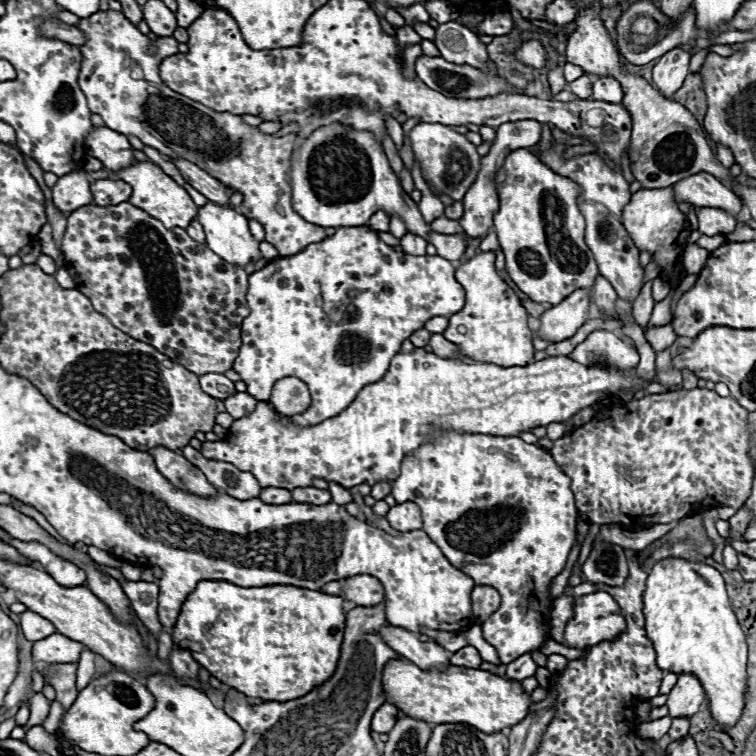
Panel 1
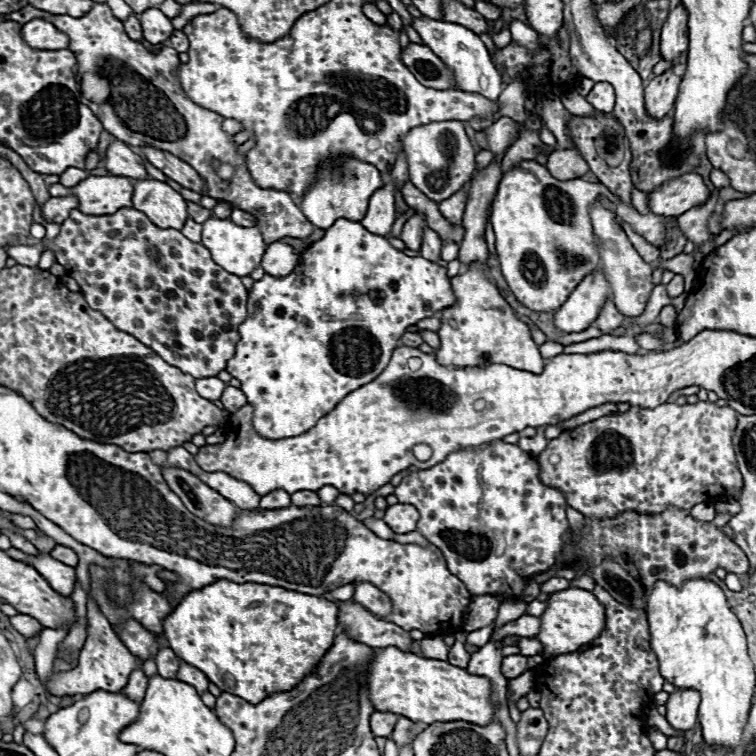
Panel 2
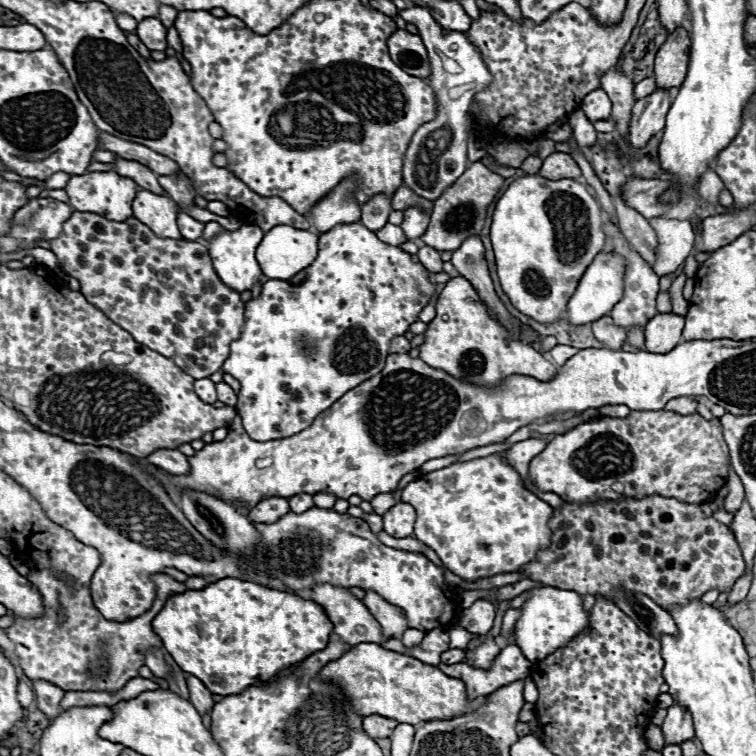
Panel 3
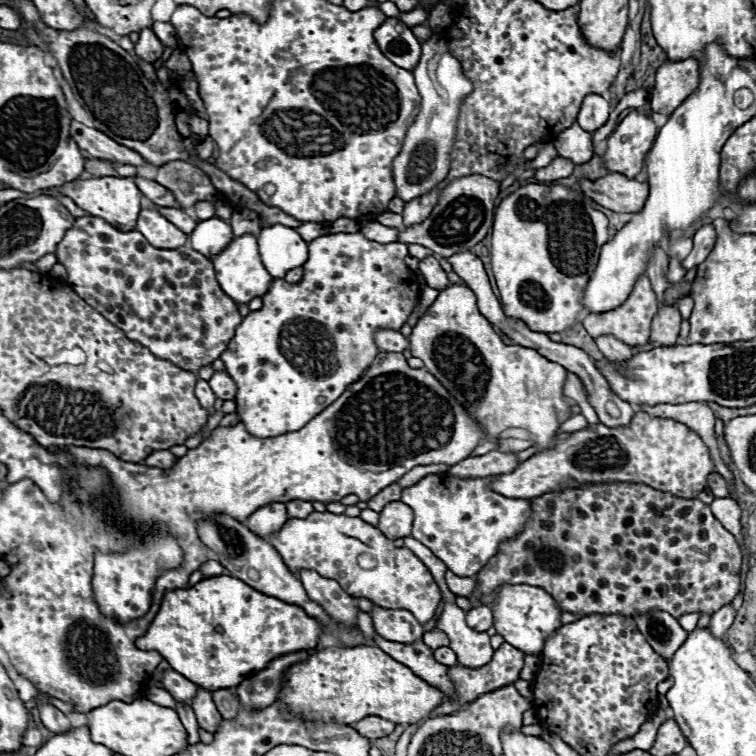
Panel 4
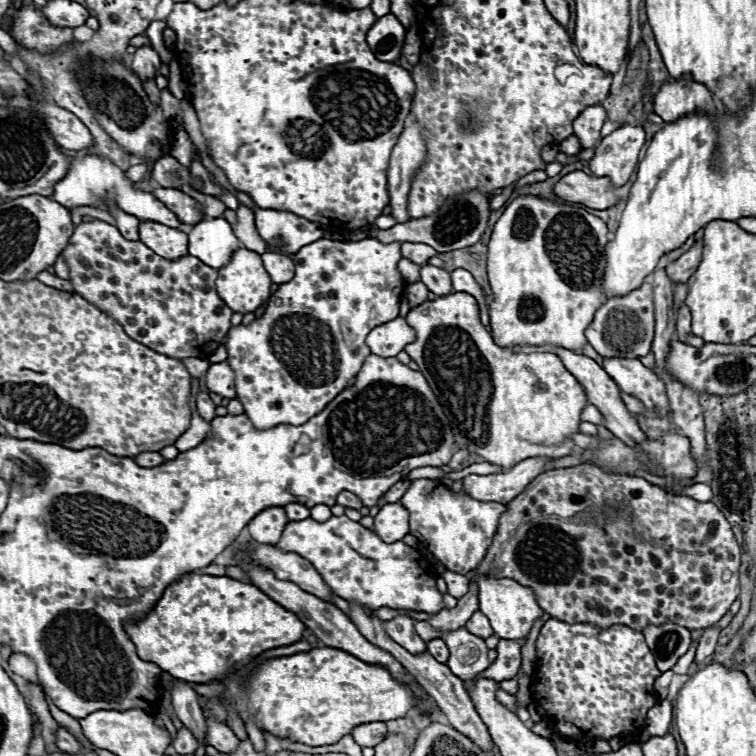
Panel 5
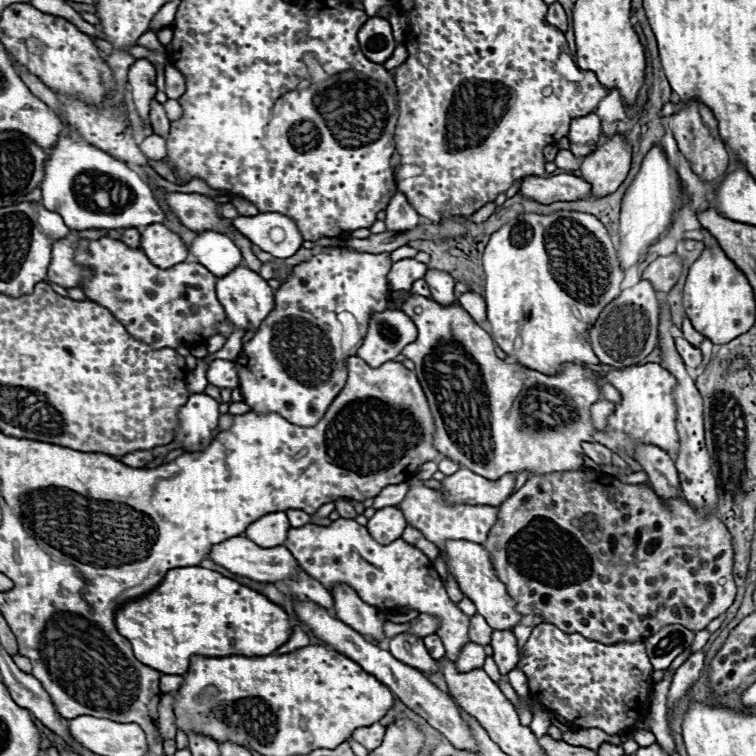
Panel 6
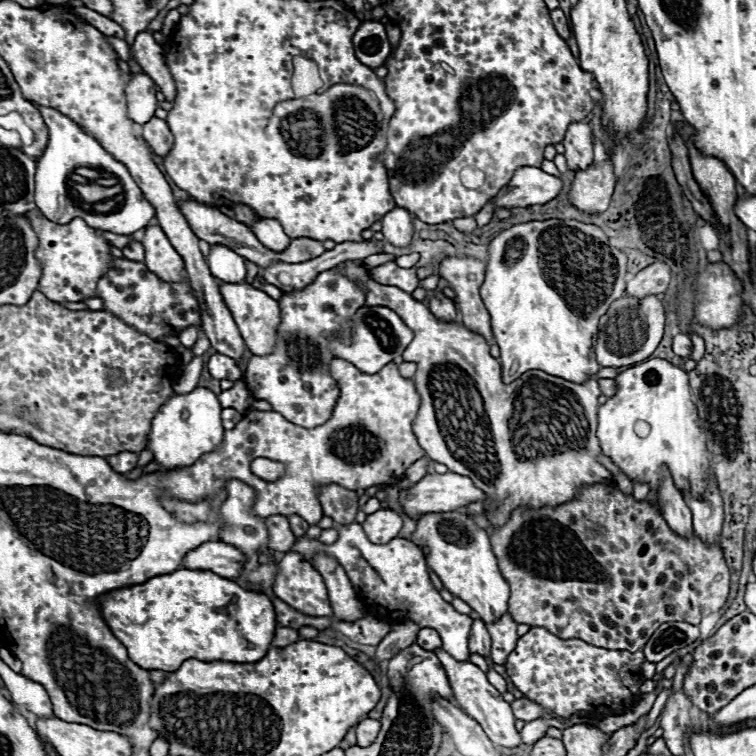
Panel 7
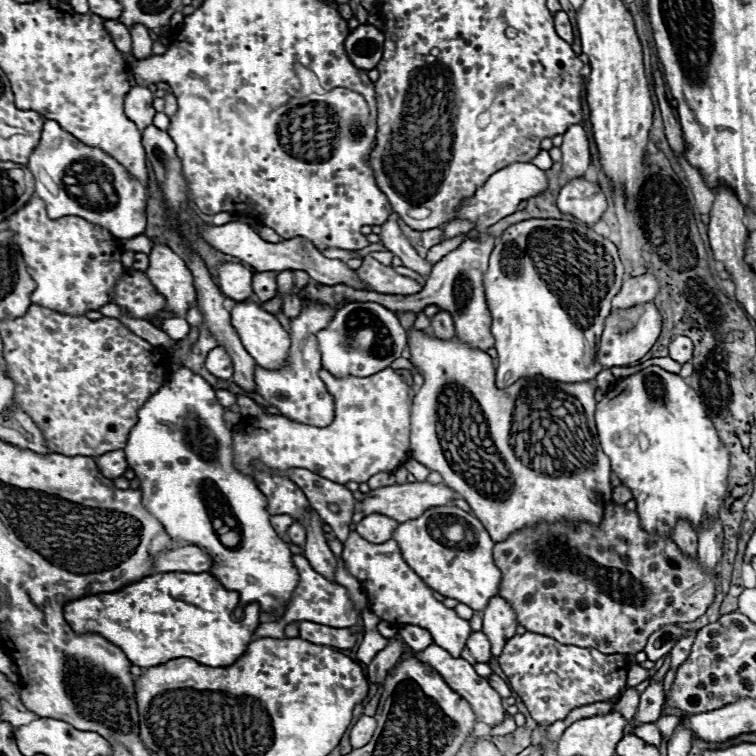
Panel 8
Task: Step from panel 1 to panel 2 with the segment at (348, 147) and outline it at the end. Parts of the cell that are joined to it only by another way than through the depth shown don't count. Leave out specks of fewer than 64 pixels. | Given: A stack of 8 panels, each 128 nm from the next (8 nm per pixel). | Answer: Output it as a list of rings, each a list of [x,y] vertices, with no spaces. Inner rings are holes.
[[[340,156],[326,160],[314,174],[314,182],[308,186],[308,190],[300,198],[300,210],[306,216],[308,222],[314,226],[326,230],[330,228],[338,218],[360,222],[368,210],[368,202],[372,194],[384,186],[384,180],[376,166],[356,160],[354,156]],[[424,226],[424,244],[422,244],[422,248],[420,248],[420,254],[422,254],[424,258],[436,262],[436,260],[440,258],[440,246],[442,246],[440,236],[438,236],[432,228]]]

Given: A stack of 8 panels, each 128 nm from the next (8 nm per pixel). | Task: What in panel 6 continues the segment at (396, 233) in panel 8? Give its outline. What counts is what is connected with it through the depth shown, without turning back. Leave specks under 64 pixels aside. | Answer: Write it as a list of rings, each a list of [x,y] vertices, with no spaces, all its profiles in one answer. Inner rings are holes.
[[[396,190],[396,194],[392,196],[388,208],[386,208],[386,228],[390,232],[406,232],[406,230],[412,230],[414,226],[418,226],[420,222],[420,216],[418,214],[410,214],[414,212],[412,208],[406,210],[406,196],[402,192]]]

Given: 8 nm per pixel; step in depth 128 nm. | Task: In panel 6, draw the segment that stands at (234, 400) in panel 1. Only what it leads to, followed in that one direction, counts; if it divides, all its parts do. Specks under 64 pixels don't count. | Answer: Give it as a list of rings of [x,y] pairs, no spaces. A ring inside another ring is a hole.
[[[214,360],[206,376],[208,376],[208,382],[218,388],[228,388],[228,390],[238,388],[238,374],[236,374],[234,362],[230,360]]]

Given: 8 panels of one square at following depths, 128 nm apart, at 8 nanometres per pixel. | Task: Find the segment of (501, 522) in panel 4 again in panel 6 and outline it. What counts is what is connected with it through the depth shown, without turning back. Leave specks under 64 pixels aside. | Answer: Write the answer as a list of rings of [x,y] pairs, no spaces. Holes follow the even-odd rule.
[[[412,478],[410,490],[406,498],[400,502],[400,510],[404,512],[410,526],[418,528],[426,540],[438,546],[438,550],[444,550],[444,544],[448,540],[472,540],[476,544],[484,544],[492,524],[496,522],[498,508],[496,506],[476,506],[476,504],[448,504],[440,492],[434,488],[424,486],[422,480]]]

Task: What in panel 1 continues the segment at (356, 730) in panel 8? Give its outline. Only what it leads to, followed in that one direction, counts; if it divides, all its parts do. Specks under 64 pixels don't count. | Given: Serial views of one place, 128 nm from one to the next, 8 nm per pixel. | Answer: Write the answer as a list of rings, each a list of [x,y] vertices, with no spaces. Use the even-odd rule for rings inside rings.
[[[384,702],[372,718],[372,730],[374,732],[388,732],[396,724],[396,720],[398,720],[398,708],[390,702]]]

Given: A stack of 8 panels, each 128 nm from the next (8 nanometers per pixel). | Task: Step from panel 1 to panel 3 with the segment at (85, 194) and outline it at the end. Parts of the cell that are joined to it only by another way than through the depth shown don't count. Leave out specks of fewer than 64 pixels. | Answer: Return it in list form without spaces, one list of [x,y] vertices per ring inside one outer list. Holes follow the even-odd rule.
[[[32,198],[26,206],[16,210],[14,226],[10,234],[14,238],[22,238],[28,248],[36,246],[40,240],[52,240],[60,236],[62,224],[72,214],[70,204],[58,202],[54,198]]]

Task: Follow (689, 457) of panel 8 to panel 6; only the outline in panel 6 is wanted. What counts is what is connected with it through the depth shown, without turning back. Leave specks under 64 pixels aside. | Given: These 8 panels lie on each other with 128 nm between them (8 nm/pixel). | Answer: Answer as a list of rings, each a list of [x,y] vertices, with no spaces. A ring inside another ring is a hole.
[[[660,364],[616,368],[606,372],[604,378],[606,382],[610,382],[614,388],[620,390],[622,404],[616,406],[614,414],[608,418],[608,430],[600,432],[600,438],[596,442],[608,446],[614,452],[624,448],[630,456],[634,454],[634,446],[638,442],[654,444],[658,448],[664,448],[674,460],[678,456],[676,404],[672,398],[672,388],[676,384],[676,378],[668,370],[664,370]]]

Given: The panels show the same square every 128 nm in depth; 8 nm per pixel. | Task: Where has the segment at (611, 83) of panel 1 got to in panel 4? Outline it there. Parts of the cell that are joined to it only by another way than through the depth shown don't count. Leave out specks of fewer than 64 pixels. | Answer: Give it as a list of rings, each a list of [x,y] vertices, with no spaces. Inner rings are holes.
[[[592,94],[592,96],[586,96],[582,102],[582,108],[578,112],[578,124],[584,130],[594,132],[606,124],[608,114],[610,114],[610,102],[602,96]]]

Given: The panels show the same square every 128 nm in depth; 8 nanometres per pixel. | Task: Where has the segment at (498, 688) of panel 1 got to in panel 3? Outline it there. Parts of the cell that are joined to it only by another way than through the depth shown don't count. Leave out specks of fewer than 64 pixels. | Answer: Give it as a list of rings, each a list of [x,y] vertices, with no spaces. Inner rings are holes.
[[[362,642],[338,660],[328,662],[320,672],[320,678],[342,686],[354,710],[362,716],[378,714],[400,724],[416,726],[428,720],[450,720],[474,712],[474,704],[468,702],[466,684],[460,678],[446,676],[432,664],[424,664],[412,656],[386,650],[374,642]]]

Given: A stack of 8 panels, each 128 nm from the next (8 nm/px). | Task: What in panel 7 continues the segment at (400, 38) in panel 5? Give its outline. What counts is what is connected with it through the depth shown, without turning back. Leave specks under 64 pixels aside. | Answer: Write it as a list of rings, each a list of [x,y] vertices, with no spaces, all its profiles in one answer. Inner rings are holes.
[[[362,22],[352,42],[354,42],[356,58],[370,68],[382,66],[392,52],[392,46],[388,42],[386,28],[382,22]]]

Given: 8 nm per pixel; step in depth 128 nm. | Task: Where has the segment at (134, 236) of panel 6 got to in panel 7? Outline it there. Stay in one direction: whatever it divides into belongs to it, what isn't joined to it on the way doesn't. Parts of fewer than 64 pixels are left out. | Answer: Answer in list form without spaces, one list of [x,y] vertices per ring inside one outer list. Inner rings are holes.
[[[132,240],[132,244],[128,244],[128,246],[122,248],[122,252],[130,260],[136,260],[136,262],[144,260],[144,248],[142,248],[142,244],[138,240]]]

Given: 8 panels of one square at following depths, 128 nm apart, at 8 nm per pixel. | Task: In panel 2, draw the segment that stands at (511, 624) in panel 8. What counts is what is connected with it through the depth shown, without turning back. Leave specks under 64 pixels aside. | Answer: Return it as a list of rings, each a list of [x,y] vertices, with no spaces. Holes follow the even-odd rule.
[[[512,654],[512,656],[506,656],[502,660],[502,674],[508,680],[522,676],[526,670],[528,670],[528,658],[522,654]]]

